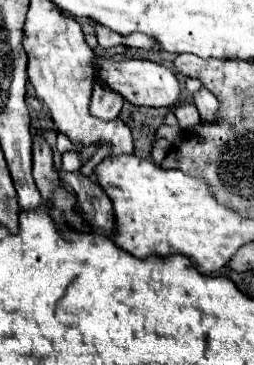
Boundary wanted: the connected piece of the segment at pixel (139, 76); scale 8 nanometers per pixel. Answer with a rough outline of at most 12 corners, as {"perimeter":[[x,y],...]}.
{"perimeter":[[96,57],[102,81],[132,105],[174,107],[180,81],[164,65]]}

